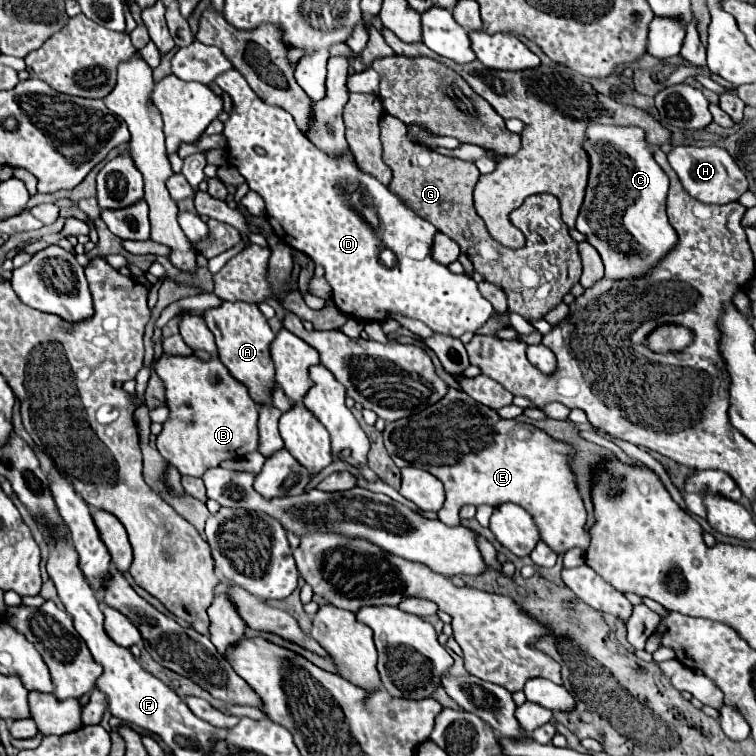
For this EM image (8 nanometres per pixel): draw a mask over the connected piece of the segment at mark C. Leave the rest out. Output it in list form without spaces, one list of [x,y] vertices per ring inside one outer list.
[[[590,125],[586,151],[590,155],[590,181],[576,229],[600,253],[606,279],[638,279],[650,273],[678,243],[666,217],[668,177],[652,157],[644,131],[638,127]]]

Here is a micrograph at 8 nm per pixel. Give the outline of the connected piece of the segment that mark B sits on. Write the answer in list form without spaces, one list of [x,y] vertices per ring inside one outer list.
[[[194,355],[160,357],[154,367],[166,385],[170,409],[170,419],[164,423],[156,447],[182,475],[202,477],[206,469],[216,467],[224,459],[240,459],[258,451],[258,407],[250,399],[246,385],[234,379],[218,359],[204,363]]]

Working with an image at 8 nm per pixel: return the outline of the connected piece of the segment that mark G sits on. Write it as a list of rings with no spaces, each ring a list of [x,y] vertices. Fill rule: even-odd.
[[[388,113],[380,119],[380,141],[384,147],[384,163],[394,171],[394,179],[388,189],[416,215],[426,217],[438,231],[454,239],[460,245],[460,251],[470,257],[474,269],[488,283],[498,285],[508,295],[508,311],[496,313],[478,333],[496,335],[500,329],[510,325],[512,313],[522,315],[526,321],[544,319],[554,305],[562,303],[562,297],[580,279],[582,261],[578,255],[578,243],[570,237],[568,227],[560,219],[560,201],[554,195],[530,195],[518,209],[512,211],[510,221],[524,233],[526,245],[522,249],[506,249],[488,235],[486,223],[474,209],[472,191],[478,181],[478,167],[474,163],[446,157],[424,145],[408,141],[406,125]],[[524,267],[532,267],[538,273],[540,279],[536,285],[522,283],[520,271]]]

